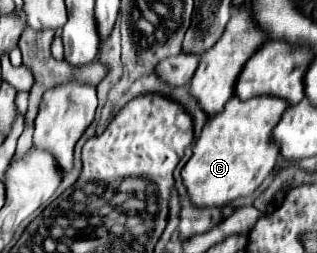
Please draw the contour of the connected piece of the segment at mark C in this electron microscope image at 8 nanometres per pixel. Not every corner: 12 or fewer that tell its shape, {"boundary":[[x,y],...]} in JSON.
{"boundary":[[231,98],[181,172],[195,208],[251,196],[287,102]]}

